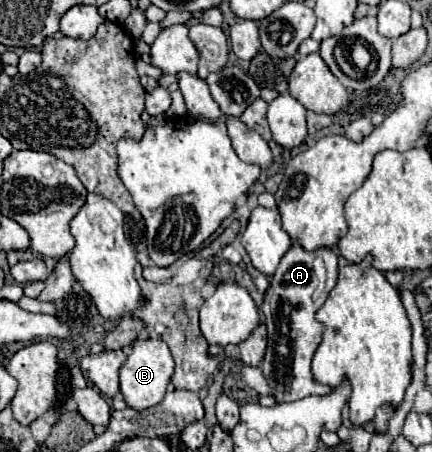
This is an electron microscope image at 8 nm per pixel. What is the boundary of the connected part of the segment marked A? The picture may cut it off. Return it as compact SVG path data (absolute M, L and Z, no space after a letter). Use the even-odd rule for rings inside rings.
M298 241L284 253L280 265L270 281L270 289L264 295L264 315L268 325L268 351L262 361L262 371L272 385L276 401L298 401L310 395L328 395L332 389L312 383L312 355L322 343L324 325L314 319L316 311L324 305L338 279L338 257L330 247L318 247L306 251ZM284 305L290 305L290 313L284 313Z

